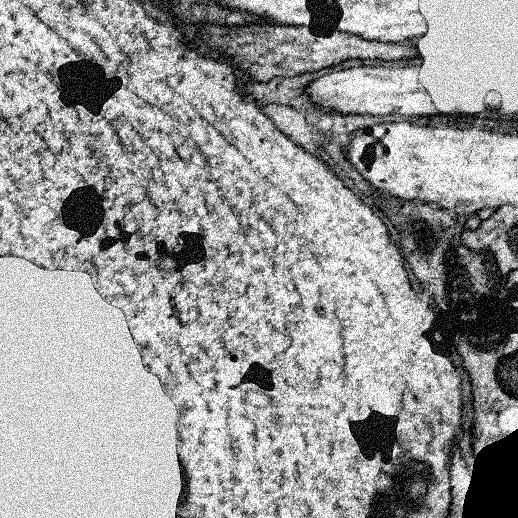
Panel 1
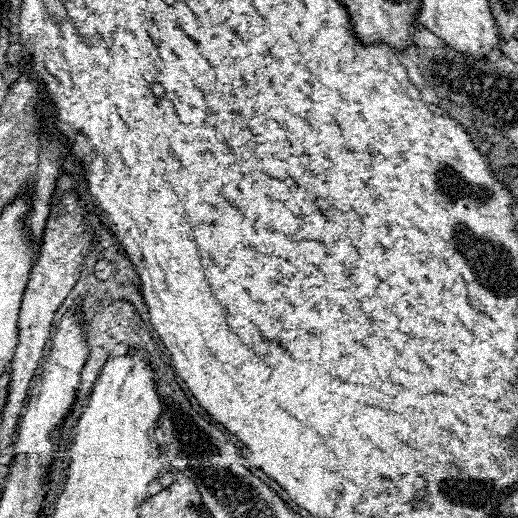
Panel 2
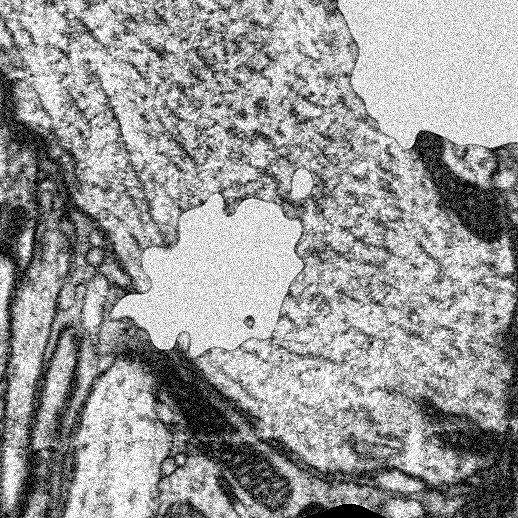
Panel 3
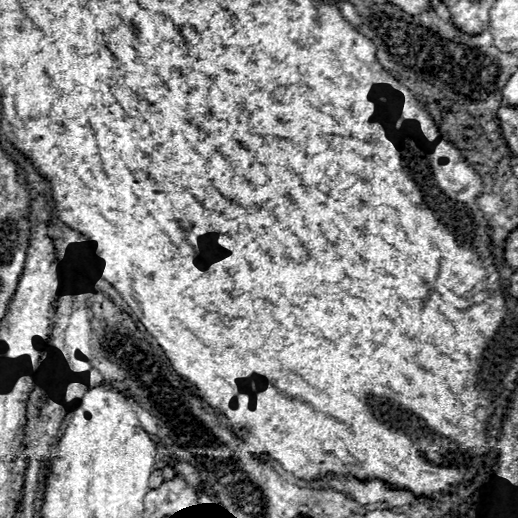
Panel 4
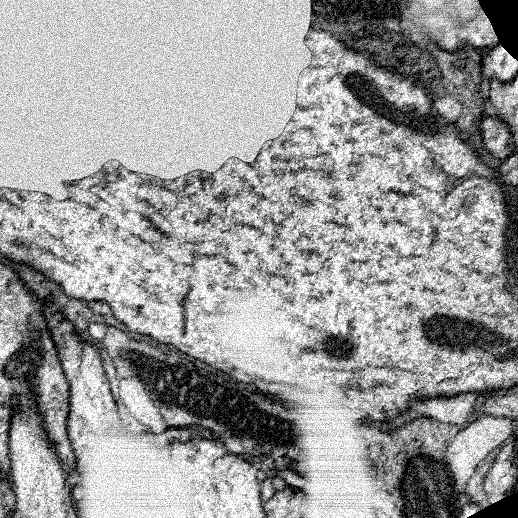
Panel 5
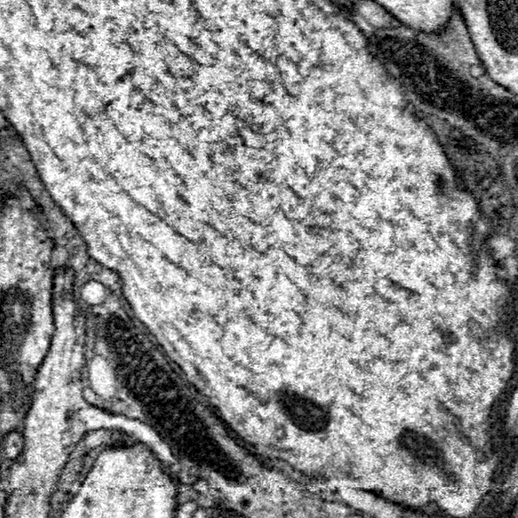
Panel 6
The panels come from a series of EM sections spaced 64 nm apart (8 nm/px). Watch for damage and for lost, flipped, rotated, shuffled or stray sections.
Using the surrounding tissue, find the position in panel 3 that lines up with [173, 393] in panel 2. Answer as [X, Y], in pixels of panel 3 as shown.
[178, 373]

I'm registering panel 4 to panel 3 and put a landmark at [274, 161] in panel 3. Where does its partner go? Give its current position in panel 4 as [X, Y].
[269, 176]

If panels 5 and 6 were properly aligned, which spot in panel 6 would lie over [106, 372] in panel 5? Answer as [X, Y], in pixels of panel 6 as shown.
[90, 337]

